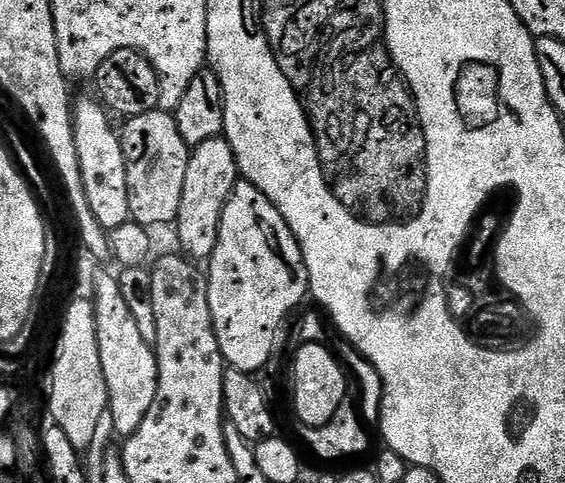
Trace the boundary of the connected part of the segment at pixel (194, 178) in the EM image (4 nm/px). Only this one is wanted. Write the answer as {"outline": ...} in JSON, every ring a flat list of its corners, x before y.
{"outline":[[223,136,210,138,210,142,202,142,191,149,186,166,186,186,182,186,182,206,178,206,178,218,174,225,176,240,180,243,179,251,193,262,207,262,214,254,214,246,218,246,218,230,222,222,224,203,230,198,238,179,238,169,234,150,230,142]]}

